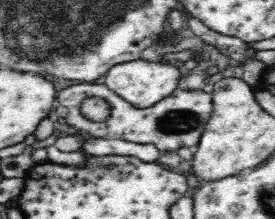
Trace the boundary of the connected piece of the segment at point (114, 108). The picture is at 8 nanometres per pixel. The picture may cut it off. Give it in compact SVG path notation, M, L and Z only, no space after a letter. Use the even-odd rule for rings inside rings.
M83 82L64 88L57 93L56 101L71 113L63 122L70 123L78 130L78 134L84 137L122 139L142 145L152 143L160 150L160 155L174 152L181 147L196 147L210 119L213 105L212 94L200 88L190 90L186 87L183 89L178 87L172 95L157 102L153 107L140 109L120 98L120 95L107 85L94 82ZM89 94L99 94L110 104L111 114L106 121L92 122L84 118L81 111L78 111L81 102Z

